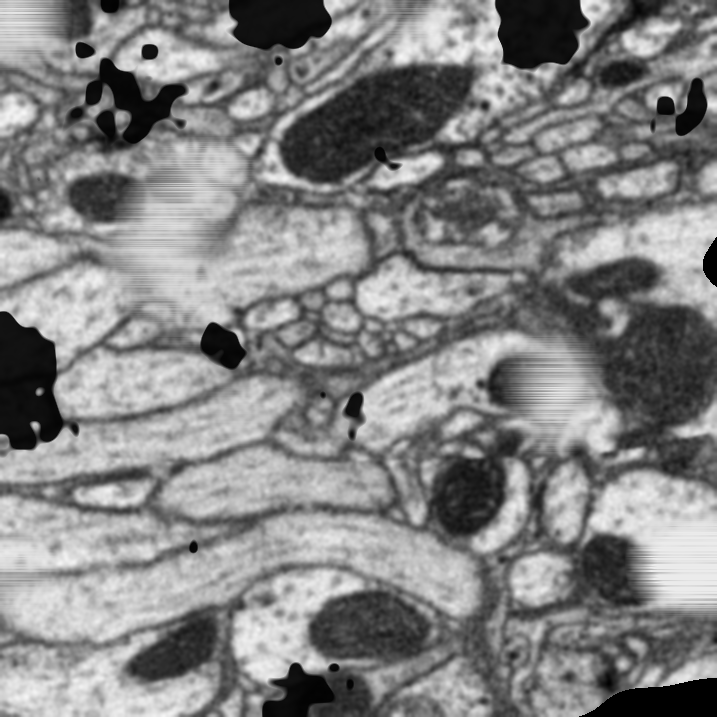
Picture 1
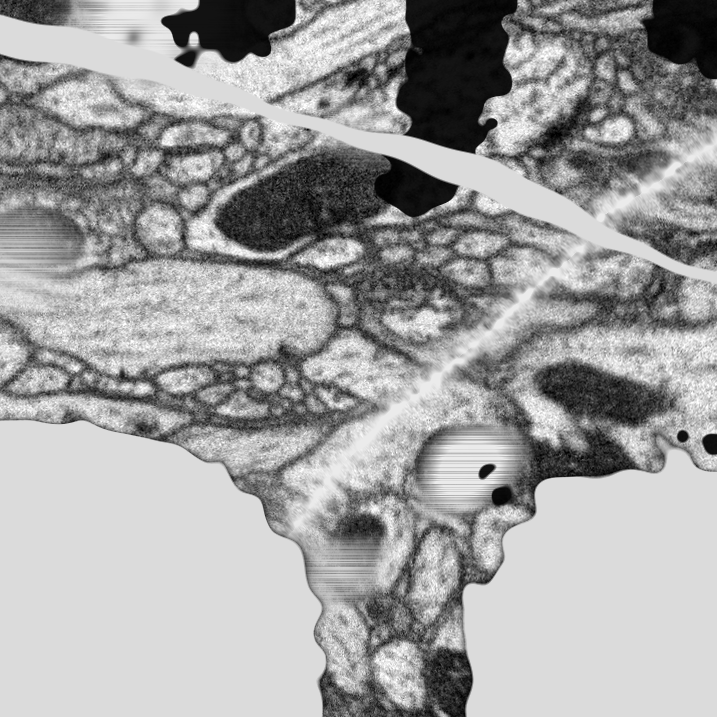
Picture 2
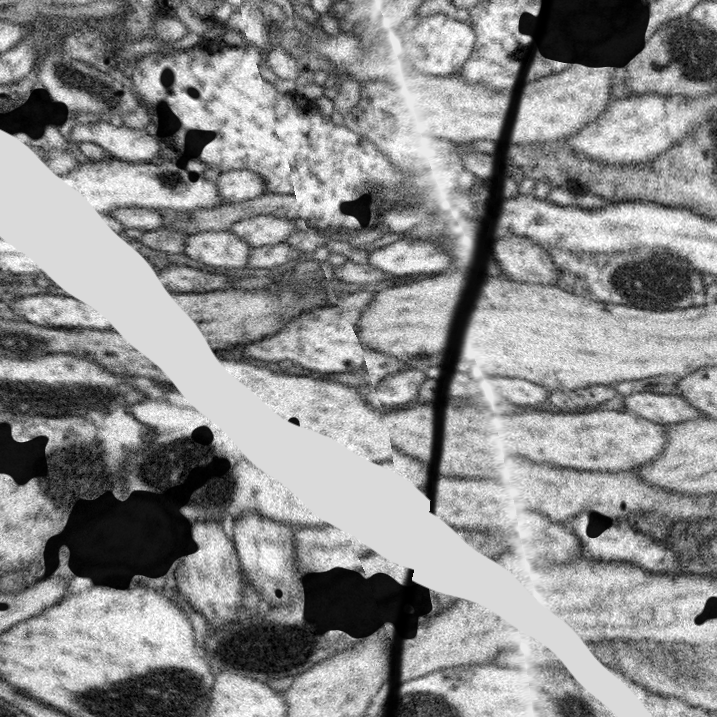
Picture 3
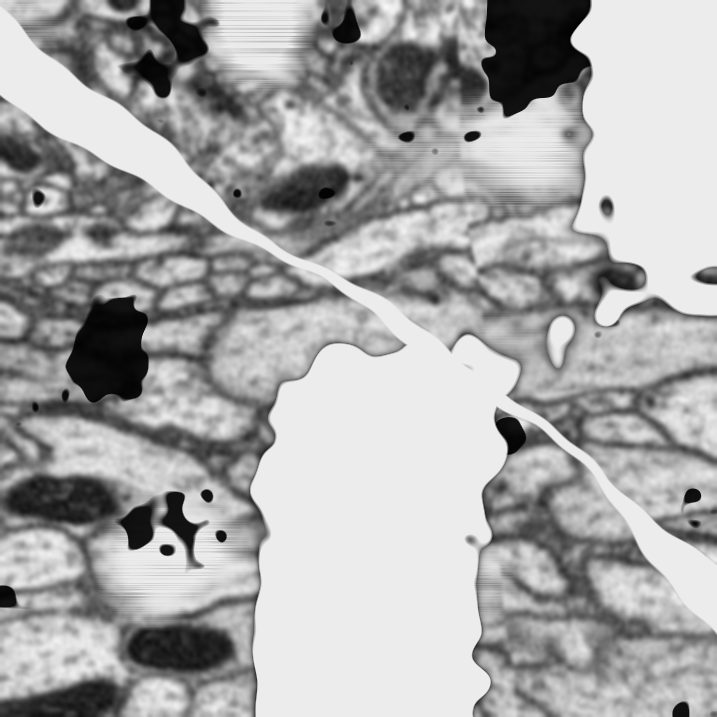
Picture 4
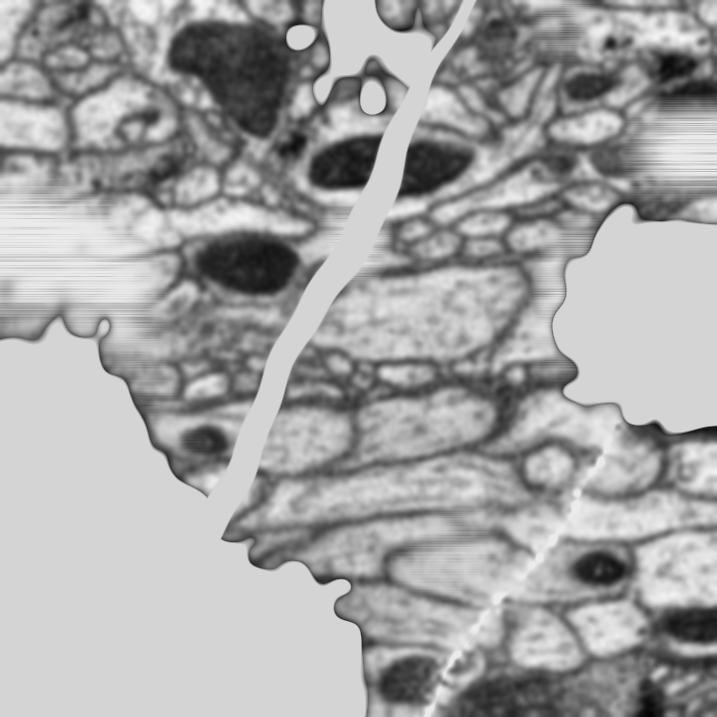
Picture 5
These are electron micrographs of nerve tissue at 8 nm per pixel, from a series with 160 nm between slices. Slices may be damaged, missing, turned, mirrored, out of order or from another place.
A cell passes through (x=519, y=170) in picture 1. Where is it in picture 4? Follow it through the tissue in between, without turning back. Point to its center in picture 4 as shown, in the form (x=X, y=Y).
(x=187, y=295)

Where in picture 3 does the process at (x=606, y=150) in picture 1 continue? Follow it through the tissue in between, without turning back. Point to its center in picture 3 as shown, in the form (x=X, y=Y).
(x=223, y=249)

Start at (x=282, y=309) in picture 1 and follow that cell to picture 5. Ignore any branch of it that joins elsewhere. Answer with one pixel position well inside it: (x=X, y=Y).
(x=209, y=387)

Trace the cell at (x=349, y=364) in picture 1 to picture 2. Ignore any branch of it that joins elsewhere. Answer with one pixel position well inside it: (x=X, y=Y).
(x=240, y=406)

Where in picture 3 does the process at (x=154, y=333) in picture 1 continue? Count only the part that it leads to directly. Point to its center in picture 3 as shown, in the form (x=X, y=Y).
(x=666, y=410)

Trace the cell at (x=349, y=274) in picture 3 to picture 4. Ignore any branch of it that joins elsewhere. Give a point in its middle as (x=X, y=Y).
(x=279, y=286)

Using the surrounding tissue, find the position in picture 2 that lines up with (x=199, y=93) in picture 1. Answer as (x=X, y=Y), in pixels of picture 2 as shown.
(x=155, y=141)

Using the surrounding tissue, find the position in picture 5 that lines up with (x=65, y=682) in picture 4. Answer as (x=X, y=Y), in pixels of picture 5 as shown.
(x=679, y=596)

